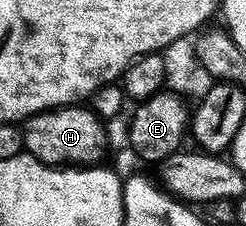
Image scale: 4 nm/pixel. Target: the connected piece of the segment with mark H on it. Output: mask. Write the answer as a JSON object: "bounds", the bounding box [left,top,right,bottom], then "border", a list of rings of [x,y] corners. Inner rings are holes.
{"bounds":[22,104,107,167],"border":[[[83,104],[61,106],[35,114],[22,123],[23,149],[41,160],[46,166],[62,167],[64,164],[95,164],[100,161],[107,146],[104,123],[94,110]]]}

